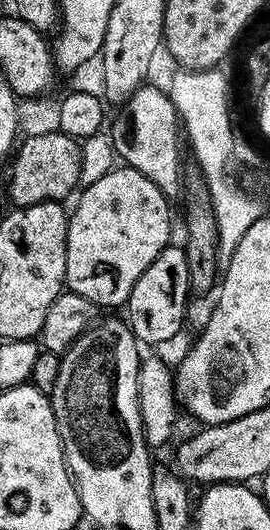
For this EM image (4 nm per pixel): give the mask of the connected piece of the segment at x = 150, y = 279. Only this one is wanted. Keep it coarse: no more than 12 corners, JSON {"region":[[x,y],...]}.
{"region":[[185,246],[165,247],[124,308],[139,344],[170,343],[192,292]]}

